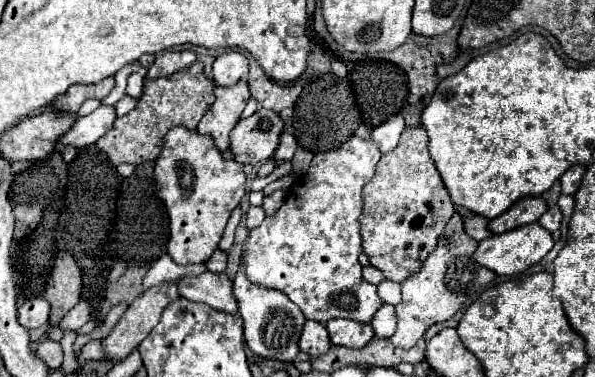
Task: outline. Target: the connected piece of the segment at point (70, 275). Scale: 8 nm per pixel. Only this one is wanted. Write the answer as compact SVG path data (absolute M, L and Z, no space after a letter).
M59 253L53 263L53 273L45 287L45 299L51 303L50 327L59 321L81 301L83 269L69 253Z

